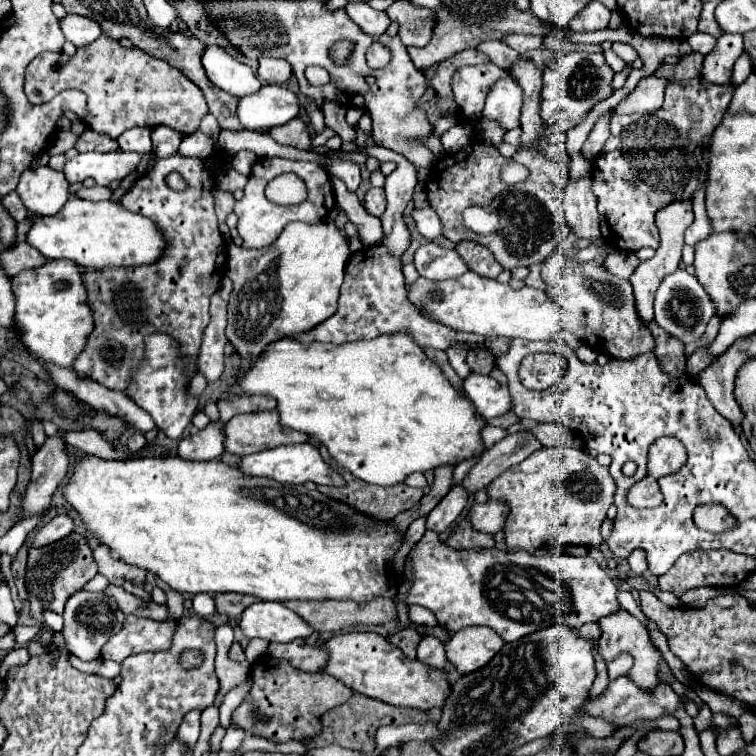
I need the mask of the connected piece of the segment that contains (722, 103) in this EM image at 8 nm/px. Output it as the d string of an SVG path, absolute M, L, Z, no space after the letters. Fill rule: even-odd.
M705 78L671 80L663 106L653 114L611 116L611 136L593 162L593 194L597 196L603 240L609 246L623 252L659 246L655 212L675 200L693 200L701 186L701 170L707 182L703 144L719 126L733 92L735 86L719 86ZM635 174L645 174L645 180L651 182L643 182ZM631 184L635 184L635 190Z

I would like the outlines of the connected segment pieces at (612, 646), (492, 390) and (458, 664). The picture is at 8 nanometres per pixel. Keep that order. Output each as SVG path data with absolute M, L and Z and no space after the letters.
M621 612L621 614L611 614L609 618L601 618L601 638L599 638L599 654L603 656L603 662L611 662L615 660L621 652L629 652L633 656L633 666L627 672L627 678L639 686L645 692L651 692L657 686L657 672L659 672L659 662L661 662L661 652L655 650L655 646L651 644L651 638L645 630L645 626L633 618L629 612Z
M471 374L463 382L465 394L473 400L479 414L483 414L487 420L495 416L503 416L511 410L511 394L507 386L501 386L491 376L483 374Z
M469 626L445 642L445 654L455 670L465 676L481 670L501 650L501 646L503 640L495 630L485 626Z

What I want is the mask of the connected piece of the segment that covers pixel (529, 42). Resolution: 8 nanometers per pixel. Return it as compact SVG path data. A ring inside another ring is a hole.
M513 34L513 36L505 36L501 42L507 44L509 48L517 50L519 54L523 54L523 52L527 52L527 50L539 48L539 46L543 44L543 38L537 38L537 36L525 36L525 34Z

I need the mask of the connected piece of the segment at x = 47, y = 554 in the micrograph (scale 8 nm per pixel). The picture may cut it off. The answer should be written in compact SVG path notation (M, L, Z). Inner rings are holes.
M69 534L67 538L53 542L45 548L31 548L27 558L27 576L25 576L25 588L29 592L29 602L31 602L31 616L43 622L45 608L51 608L57 614L61 614L67 598L77 590L81 590L83 584L89 582L95 574L97 574L97 564L93 562L91 548L81 534Z

